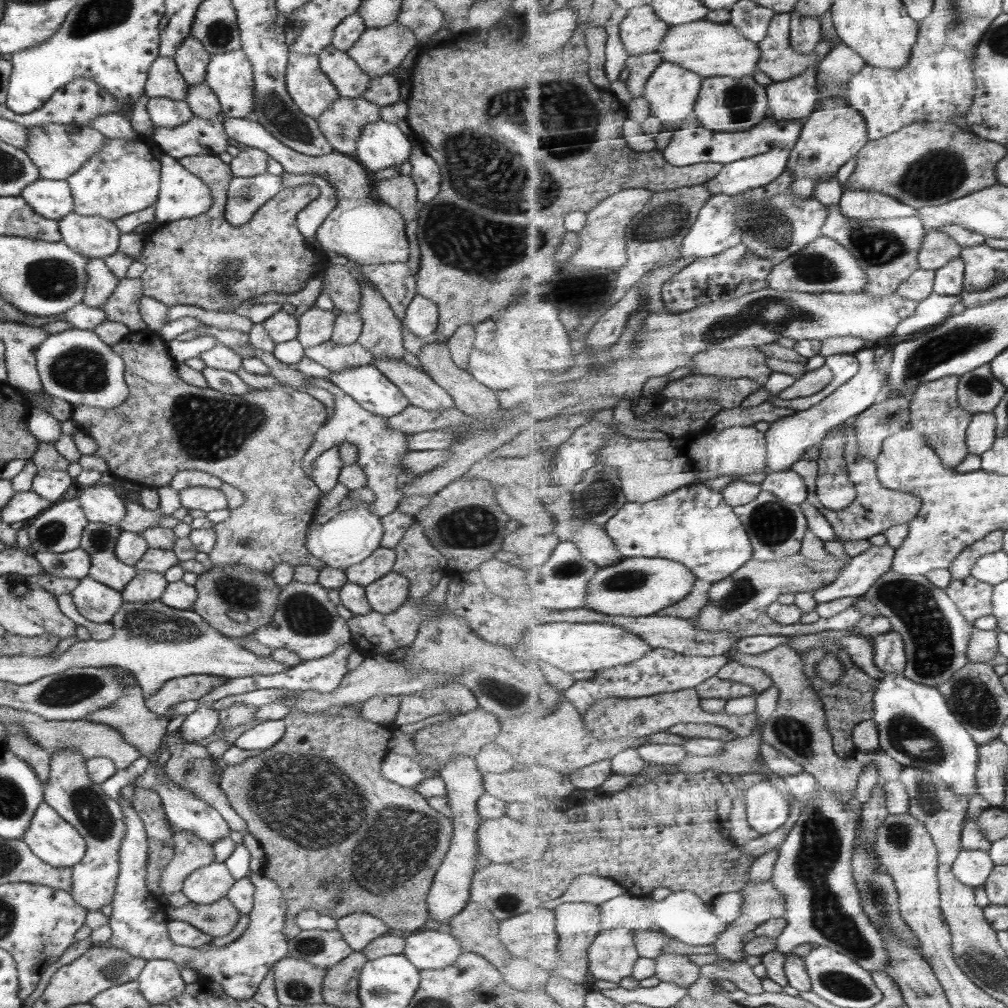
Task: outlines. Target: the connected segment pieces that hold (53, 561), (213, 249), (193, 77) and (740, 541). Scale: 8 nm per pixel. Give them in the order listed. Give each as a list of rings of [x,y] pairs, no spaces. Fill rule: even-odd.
[[[78,547],[68,552],[56,554],[53,552],[36,552],[43,570],[58,578],[84,578],[89,574],[90,555]]]
[[[208,153],[185,156],[177,161],[206,183],[210,188],[213,203],[204,214],[164,223],[146,236],[142,252],[135,258],[145,266],[145,271],[139,278],[144,296],[162,301],[166,307],[190,304],[206,310],[230,312],[242,302],[248,302],[251,298],[268,292],[295,293],[304,288],[312,275],[329,267],[325,251],[308,245],[306,237],[302,236],[296,223],[298,212],[318,198],[320,194],[318,186],[306,184],[282,188],[276,196],[265,202],[246,224],[232,226],[223,218],[226,194],[233,177],[231,166],[224,163],[219,156]]]
[[[189,34],[178,45],[173,59],[187,84],[194,85],[205,82],[210,57],[211,54],[202,46],[201,41]]]
[[[704,483],[682,488],[646,504],[628,502],[605,527],[626,558],[647,556],[677,560],[690,567],[697,574],[698,580],[711,583],[736,574],[753,559],[755,553],[752,539],[735,511],[735,506],[726,502],[724,494]]]

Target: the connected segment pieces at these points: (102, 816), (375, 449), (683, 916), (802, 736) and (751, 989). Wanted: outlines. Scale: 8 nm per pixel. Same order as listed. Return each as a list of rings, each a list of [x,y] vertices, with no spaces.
[[[64,749],[56,751],[50,756],[49,779],[43,786],[43,801],[47,802],[50,807],[59,814],[60,818],[72,824],[78,830],[80,836],[86,844],[86,853],[78,864],[71,868],[71,890],[73,899],[87,908],[88,911],[100,911],[102,906],[112,904],[113,894],[116,892],[116,884],[119,876],[120,844],[126,834],[126,823],[124,823],[124,814],[118,801],[112,800],[102,790],[101,785],[96,784],[88,776],[85,760],[80,752],[74,749]]]
[[[306,376],[306,381],[310,385],[328,390],[334,395],[334,403],[336,403],[334,415],[318,430],[314,442],[312,442],[303,456],[302,469],[304,469],[306,477],[312,475],[312,463],[325,450],[343,442],[350,442],[350,444],[354,444],[358,448],[358,462],[356,464],[362,468],[366,476],[367,486],[375,494],[375,499],[372,505],[369,506],[369,510],[379,517],[390,514],[397,507],[399,500],[405,497],[403,488],[417,478],[414,474],[408,474],[408,472],[404,472],[400,468],[403,456],[410,451],[407,434],[390,428],[386,418],[364,410],[358,402],[355,402],[348,394],[340,390],[336,384],[332,384],[330,380],[326,378],[308,378]]]
[[[694,892],[672,893],[664,901],[642,900],[641,897],[623,895],[605,902],[602,917],[603,930],[612,930],[621,926],[629,926],[632,930],[651,930],[660,925],[667,934],[677,940],[696,945],[710,946],[715,944],[719,936],[727,929],[729,923],[713,911],[712,904],[706,904],[700,895]]]
[[[780,645],[770,652],[758,655],[739,652],[735,654],[734,660],[752,668],[761,668],[781,688],[778,710],[763,726],[763,740],[802,764],[806,771],[818,778],[821,786],[837,790],[841,793],[841,800],[848,801],[855,798],[859,780],[868,765],[876,765],[882,777],[890,780],[901,778],[904,765],[884,751],[858,751],[856,756],[848,760],[838,756],[834,735],[829,729],[825,701],[818,696],[810,678],[806,676],[804,661],[800,659],[800,652],[796,648]]]
[[[746,960],[735,963],[732,967],[720,967],[720,964],[708,964],[700,968],[701,975],[712,978],[723,978],[735,983],[740,989],[753,994],[762,994],[764,984],[762,977],[756,973],[754,967],[750,966]]]

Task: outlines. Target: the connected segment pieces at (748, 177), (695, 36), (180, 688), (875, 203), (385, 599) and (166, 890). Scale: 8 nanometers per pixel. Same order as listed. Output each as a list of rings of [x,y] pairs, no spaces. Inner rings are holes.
[[[775,148],[768,154],[730,162],[720,175],[709,180],[714,195],[738,195],[780,178],[789,168],[792,148]]]
[[[708,18],[696,23],[673,25],[659,52],[666,62],[681,64],[703,77],[756,75],[764,52],[761,43],[750,40],[741,29],[730,23],[717,23]]]
[[[188,675],[167,680],[150,698],[145,699],[145,705],[158,716],[172,720],[172,706],[183,700],[198,701],[210,694],[213,688],[222,686],[227,680],[216,675]]]
[[[848,189],[840,203],[843,213],[850,220],[867,221],[922,216],[922,210],[878,191]]]
[[[394,571],[368,584],[365,586],[365,593],[371,610],[392,613],[404,607],[408,604],[409,586],[410,581]]]
[[[172,827],[174,856],[162,872],[162,893],[164,896],[181,892],[188,876],[197,868],[214,862],[214,852],[210,844],[202,842],[194,834]]]

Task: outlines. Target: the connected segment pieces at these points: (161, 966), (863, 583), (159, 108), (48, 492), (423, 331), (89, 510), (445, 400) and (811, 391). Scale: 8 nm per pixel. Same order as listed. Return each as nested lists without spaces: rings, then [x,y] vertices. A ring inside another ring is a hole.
[[[148,961],[136,980],[142,996],[151,1005],[167,1004],[169,1000],[180,996],[187,985],[180,971],[180,966],[174,961]]]
[[[890,544],[870,547],[852,558],[832,584],[816,591],[816,600],[822,604],[836,602],[844,597],[862,597],[893,569],[896,556],[897,548]]]
[[[158,96],[148,97],[147,111],[155,128],[181,126],[188,122],[193,115],[186,100],[172,100]]]
[[[37,469],[31,485],[31,491],[53,504],[62,500],[64,492],[73,484],[74,480],[68,475],[67,471]]]
[[[416,293],[406,309],[403,323],[414,336],[426,339],[436,333],[438,319],[438,305],[433,300]]]
[[[96,485],[79,488],[79,491],[80,495],[76,499],[89,522],[120,526],[127,510],[115,487]]]
[[[375,358],[376,366],[392,384],[396,385],[411,406],[430,412],[444,412],[456,408],[450,394],[430,379],[430,376],[406,362],[390,360],[390,358]]]
[[[825,363],[820,368],[806,373],[802,378],[796,379],[795,383],[777,396],[782,400],[794,400],[814,396],[822,392],[826,386],[830,386],[834,380],[833,370]]]

